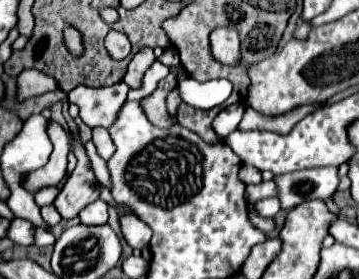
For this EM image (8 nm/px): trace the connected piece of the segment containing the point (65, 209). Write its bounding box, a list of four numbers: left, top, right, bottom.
[53,102,99,218]

